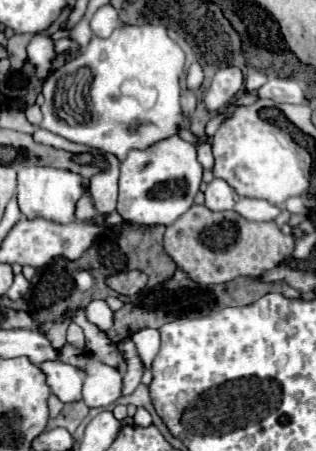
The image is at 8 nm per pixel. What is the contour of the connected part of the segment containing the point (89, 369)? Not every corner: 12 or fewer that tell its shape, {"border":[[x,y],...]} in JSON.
{"border":[[91,360],[83,368],[83,402],[107,408],[119,400],[123,376]]}

